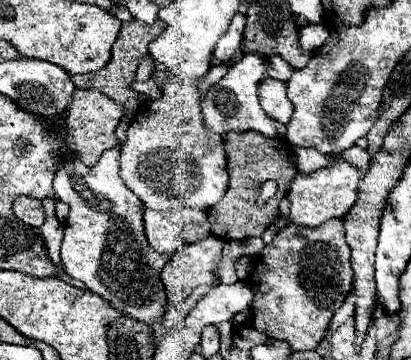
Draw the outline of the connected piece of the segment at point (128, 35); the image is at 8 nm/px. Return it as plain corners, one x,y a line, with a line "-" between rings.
132,19
130,23
122,23
122,29
120,29
120,33
118,33
118,39
116,39
116,43
112,45
112,59
108,61
108,65
106,65
104,69
96,71
96,73
74,75
74,77
72,77
74,85
76,85
76,87
82,87
82,89
98,89
98,91
102,91
106,97
110,97
110,99
114,99
114,101
118,101
118,103
122,103
122,105
126,107
128,113
124,115
124,119
126,119
126,117
132,117
132,115
134,115
134,109
136,109
136,97
138,97
138,95
136,95
134,91
130,91
128,85
134,81
138,63
142,61
142,57
148,55
148,45
150,45
156,37
160,37
160,33
162,33
164,27
166,27
166,23
160,21
160,19
158,19
156,23
152,23
152,25
148,25
148,23
140,21
140,19

